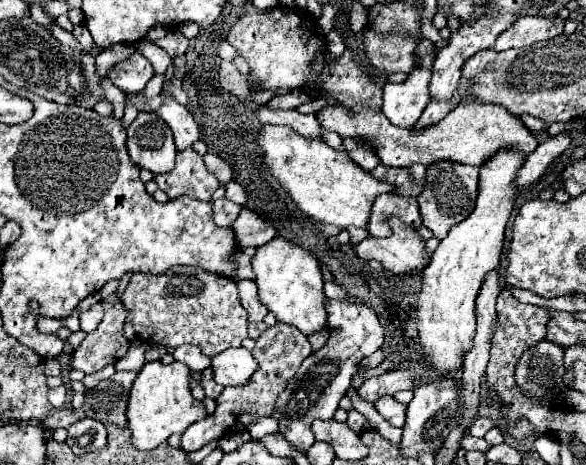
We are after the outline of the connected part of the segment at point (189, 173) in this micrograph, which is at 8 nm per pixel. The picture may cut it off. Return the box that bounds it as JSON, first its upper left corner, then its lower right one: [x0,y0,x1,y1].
[154,148,220,202]

